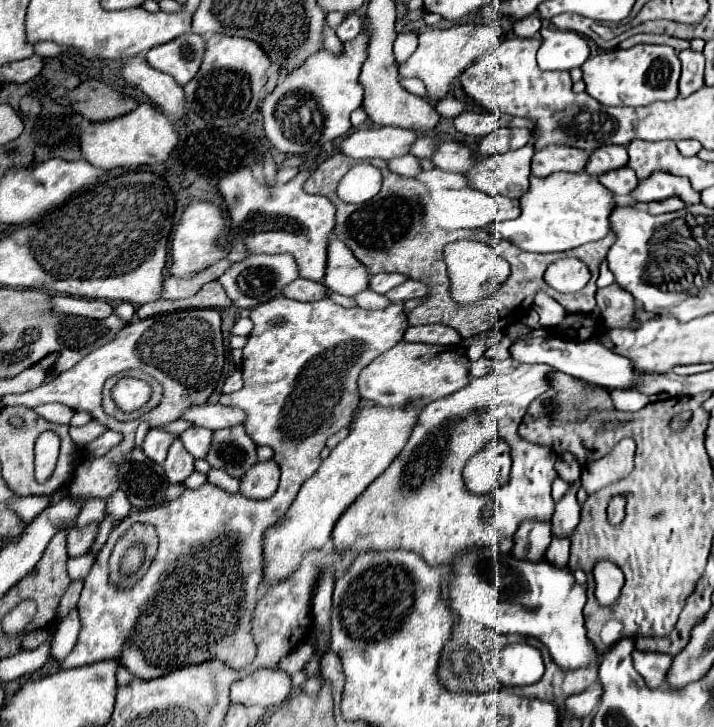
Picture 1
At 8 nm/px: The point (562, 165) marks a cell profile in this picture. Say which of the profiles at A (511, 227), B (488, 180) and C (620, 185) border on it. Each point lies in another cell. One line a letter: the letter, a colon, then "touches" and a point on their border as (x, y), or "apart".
A: touches (557, 172)
B: touches (531, 162)
C: apart

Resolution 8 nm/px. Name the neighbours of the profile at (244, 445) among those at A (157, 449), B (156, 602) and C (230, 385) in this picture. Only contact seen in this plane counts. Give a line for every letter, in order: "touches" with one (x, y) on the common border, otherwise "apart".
A: apart
B: touches (248, 435)
C: apart

